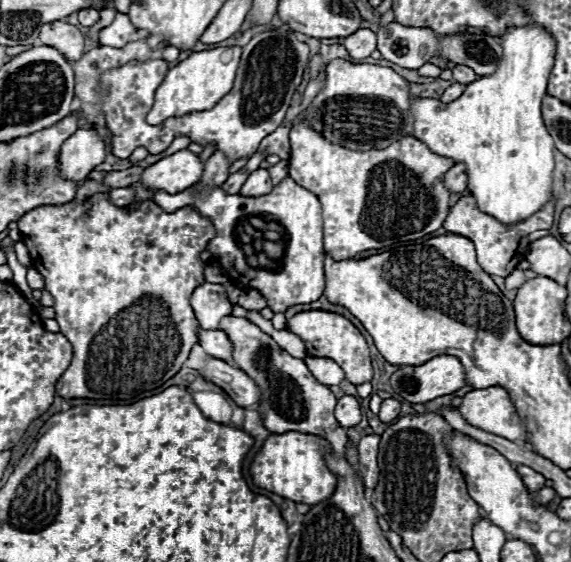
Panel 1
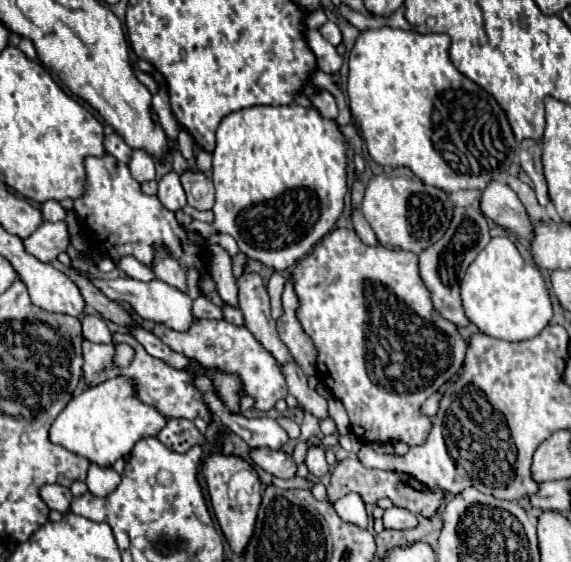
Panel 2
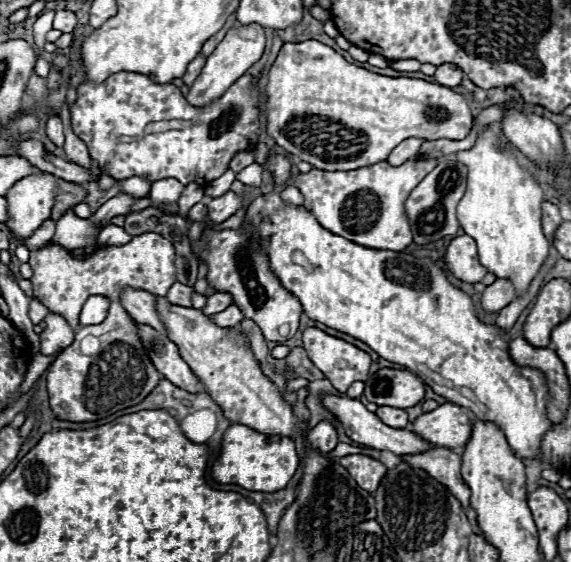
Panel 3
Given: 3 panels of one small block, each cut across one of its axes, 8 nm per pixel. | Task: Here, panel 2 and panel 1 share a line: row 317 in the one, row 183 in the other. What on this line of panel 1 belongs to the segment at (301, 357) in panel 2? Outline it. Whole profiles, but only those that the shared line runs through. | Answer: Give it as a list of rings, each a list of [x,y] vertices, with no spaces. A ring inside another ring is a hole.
[[[290,176],[270,194],[246,198],[226,194],[222,188],[194,196],[194,188],[178,194],[154,192],[154,202],[164,212],[184,206],[198,206],[210,218],[216,236],[206,250],[222,266],[230,280],[264,294],[272,312],[286,312],[294,304],[316,302],[324,292],[324,246],[322,246],[322,206],[316,194],[298,186]],[[270,250],[274,250],[270,256]]]

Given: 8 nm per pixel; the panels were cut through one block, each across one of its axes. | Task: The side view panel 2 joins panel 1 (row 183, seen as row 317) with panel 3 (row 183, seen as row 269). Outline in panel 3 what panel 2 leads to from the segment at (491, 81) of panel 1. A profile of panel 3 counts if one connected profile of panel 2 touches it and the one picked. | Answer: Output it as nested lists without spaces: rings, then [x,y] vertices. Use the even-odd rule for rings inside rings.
[[[486,128],[478,136],[474,148],[456,152],[456,158],[468,166],[468,188],[458,204],[458,220],[460,220],[460,226],[464,228],[464,232],[476,240],[480,264],[488,272],[492,272],[496,278],[508,278],[514,284],[516,296],[520,298],[520,294],[524,294],[524,290],[528,290],[528,286],[532,284],[532,280],[536,278],[538,270],[544,266],[544,262],[550,254],[550,242],[546,240],[542,226],[540,226],[540,204],[544,202],[544,194],[542,194],[540,184],[530,176],[530,172],[520,168],[516,156],[512,156],[496,146],[498,136],[502,136],[500,130]]]

